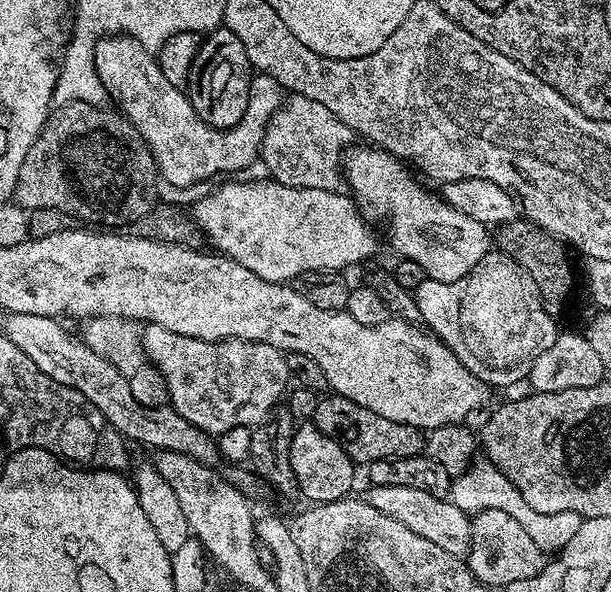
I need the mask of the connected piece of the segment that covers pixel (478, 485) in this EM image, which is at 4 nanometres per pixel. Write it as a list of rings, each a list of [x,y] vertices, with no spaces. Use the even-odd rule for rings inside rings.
[[[487,460],[473,461],[464,474],[454,478],[450,501],[459,510],[465,511],[469,515],[476,514],[480,510],[498,508],[498,512],[506,512],[510,516],[514,516],[514,520],[518,520],[518,524],[522,524],[522,528],[526,528],[526,532],[530,532],[534,544],[538,544],[540,549],[545,552],[559,552],[568,543],[570,536],[574,536],[574,532],[580,527],[582,521],[580,515],[574,512],[562,512],[561,514],[534,512],[534,508],[530,508],[530,504],[526,504],[526,500],[522,500],[518,488],[514,488],[514,484],[510,484],[507,476],[493,462]]]

